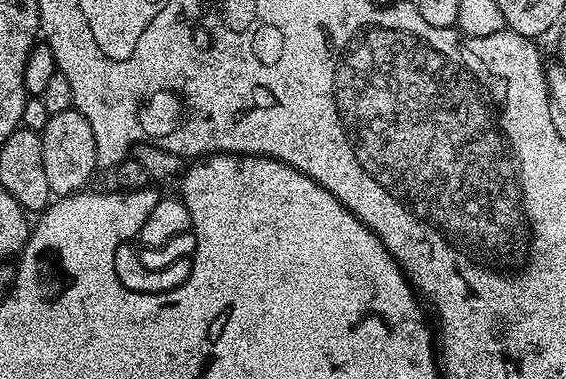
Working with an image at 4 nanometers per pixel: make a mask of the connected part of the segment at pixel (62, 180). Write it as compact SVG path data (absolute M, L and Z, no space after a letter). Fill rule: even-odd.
M76 108L61 110L61 114L53 114L44 119L43 128L41 127L41 159L45 165L45 178L49 182L49 190L52 197L72 196L74 192L82 192L88 187L91 175L97 172L99 162L99 144L93 142L93 126Z

